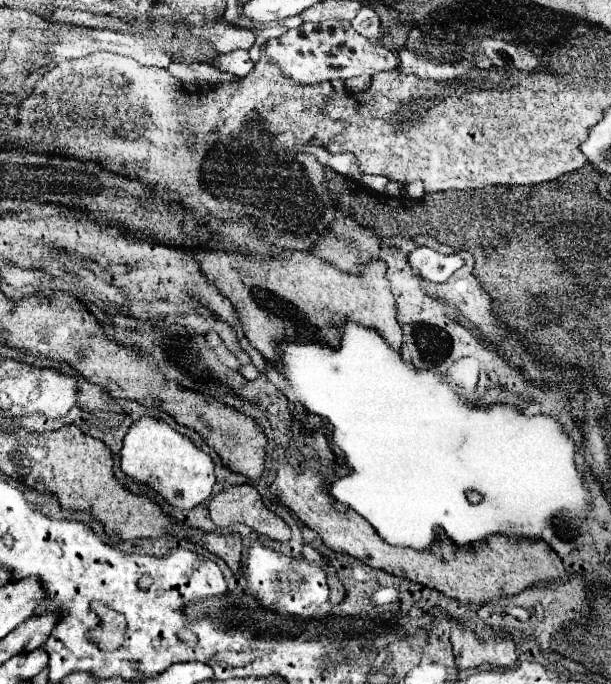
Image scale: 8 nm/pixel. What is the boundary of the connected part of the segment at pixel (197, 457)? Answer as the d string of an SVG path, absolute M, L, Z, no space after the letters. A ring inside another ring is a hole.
M138 418L126 432L124 436L124 448L122 448L122 470L132 476L134 480L138 482L146 482L150 484L156 492L164 494L166 500L178 508L194 508L198 506L200 502L204 502L210 494L212 494L212 488L216 484L216 476L214 476L214 462L212 458L202 450L198 448L188 436L176 432L168 422L164 420L158 420L158 418Z

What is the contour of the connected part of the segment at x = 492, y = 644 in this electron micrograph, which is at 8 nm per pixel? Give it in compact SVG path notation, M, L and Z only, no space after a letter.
M452 622L450 636L456 664L460 668L476 668L480 664L492 666L514 666L518 662L516 642L502 638L500 632L488 640L480 640L478 634L462 622Z

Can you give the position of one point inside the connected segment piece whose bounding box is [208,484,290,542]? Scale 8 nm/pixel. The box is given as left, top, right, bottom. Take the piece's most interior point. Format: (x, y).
(240, 503)

